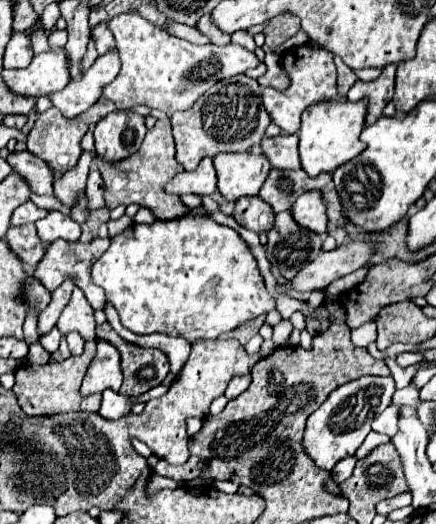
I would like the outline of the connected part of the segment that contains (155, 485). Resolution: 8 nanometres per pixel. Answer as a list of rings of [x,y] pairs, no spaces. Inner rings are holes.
[[[153,475],[151,477],[151,481],[149,481],[149,487],[147,487],[147,493],[149,495],[155,495],[157,491],[161,491],[161,489],[177,489],[179,487],[179,483],[177,481],[173,481],[173,479],[169,479],[169,477],[161,477],[161,475]]]

